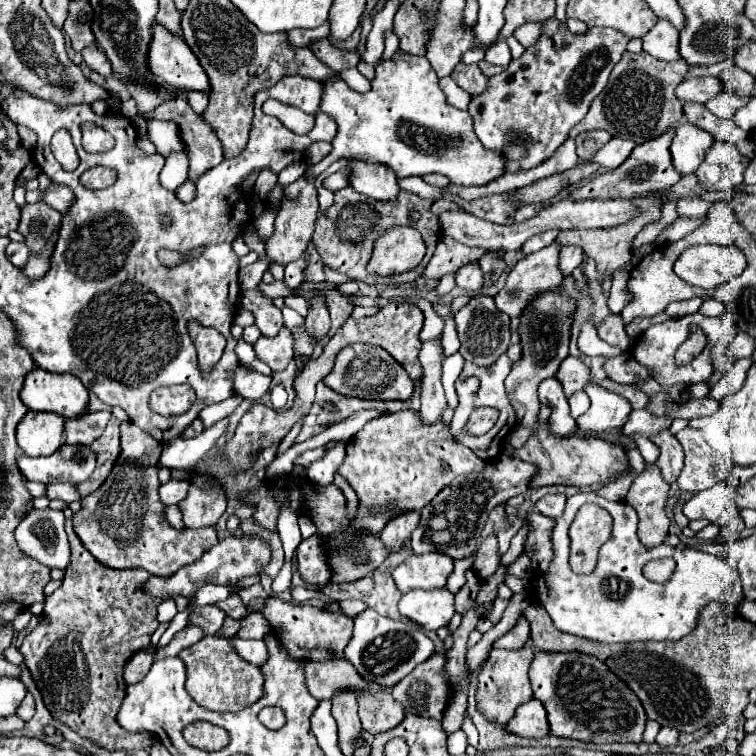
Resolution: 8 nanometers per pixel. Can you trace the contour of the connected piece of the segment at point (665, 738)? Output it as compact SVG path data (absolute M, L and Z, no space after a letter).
M664 726L664 728L658 732L656 742L658 742L660 746L672 746L672 744L676 744L676 742L678 742L678 730Z

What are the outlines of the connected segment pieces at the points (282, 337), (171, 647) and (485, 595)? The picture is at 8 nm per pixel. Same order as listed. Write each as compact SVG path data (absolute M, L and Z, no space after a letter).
M284 326L274 338L260 336L260 340L254 344L254 350L262 362L266 362L274 372L280 372L293 359L292 334Z
M186 626L184 630L180 630L180 632L170 640L170 644L168 644L166 648L160 648L160 650L156 652L154 662L162 660L162 658L168 658L168 656L178 656L178 654L180 654L180 650L194 646L202 636L204 636L204 634L202 634L202 630L200 630L200 628Z
M500 566L496 572L482 583L482 588L478 594L478 602L493 602L497 597L497 586L504 581L508 566Z

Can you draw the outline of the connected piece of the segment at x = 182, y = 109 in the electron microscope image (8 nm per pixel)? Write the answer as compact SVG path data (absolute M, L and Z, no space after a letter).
M180 96L180 100L164 102L146 116L150 120L172 120L180 126L180 132L184 132L184 140L188 142L188 174L194 184L200 180L204 172L208 172L212 166L224 160L224 150L216 132L212 132L212 128L208 128L208 124L192 112L192 108L186 102L186 96Z

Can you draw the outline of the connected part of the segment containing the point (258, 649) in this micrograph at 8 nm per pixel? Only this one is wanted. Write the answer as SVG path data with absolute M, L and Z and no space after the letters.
M232 636L228 642L236 650L236 654L250 664L256 664L256 666L264 664L264 656L268 656L264 652L264 642L262 640L244 640L240 636Z

